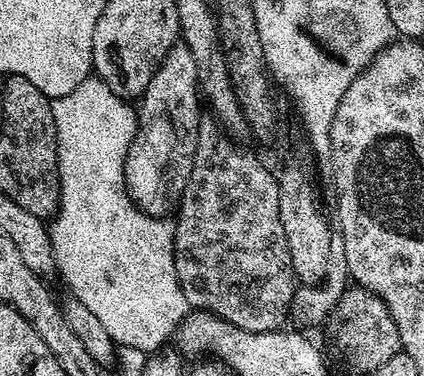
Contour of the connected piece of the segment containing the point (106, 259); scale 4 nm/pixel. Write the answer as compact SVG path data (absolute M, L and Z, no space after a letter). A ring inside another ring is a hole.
M96 77L84 79L71 94L52 100L52 104L57 130L61 205L48 228L59 276L69 286L68 294L95 313L95 318L103 324L107 333L111 333L118 348L130 347L144 353L160 352L191 308L183 297L183 289L175 273L174 220L143 213L125 192L125 158L137 132L136 110Z

